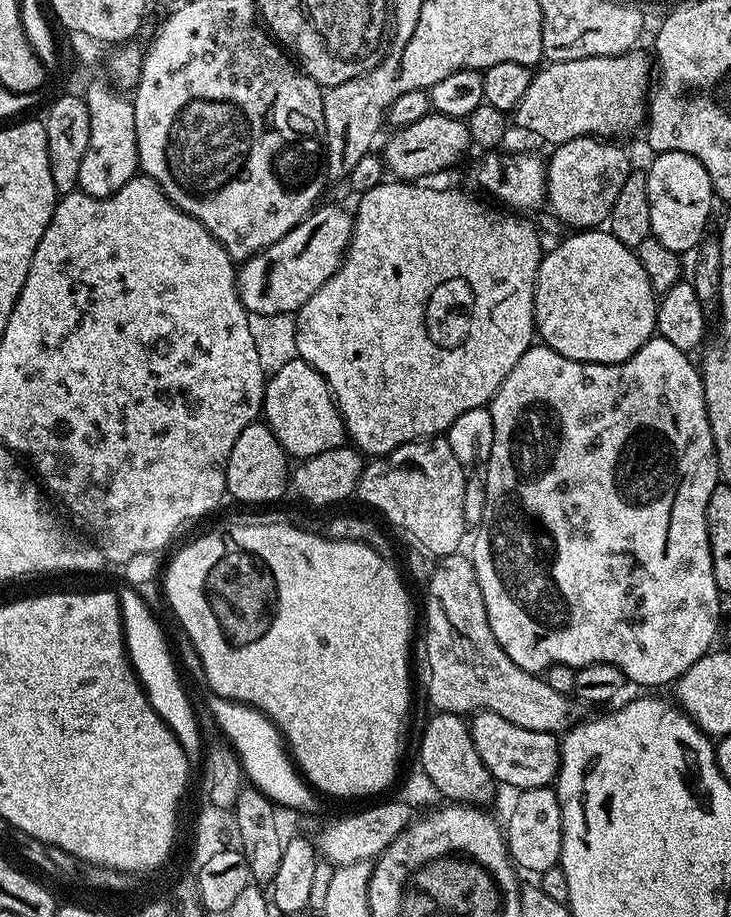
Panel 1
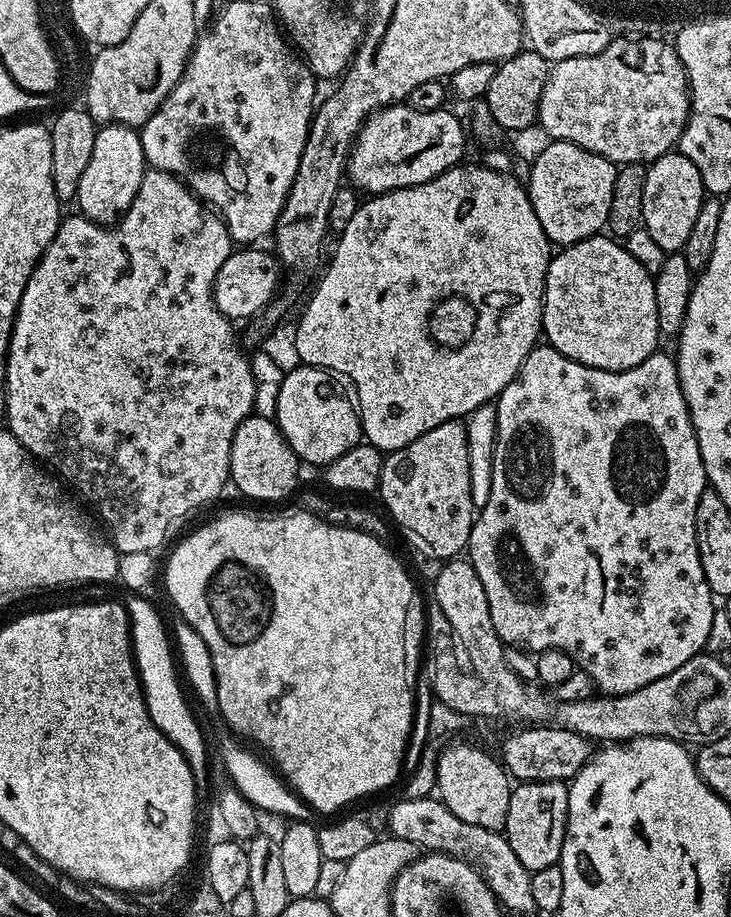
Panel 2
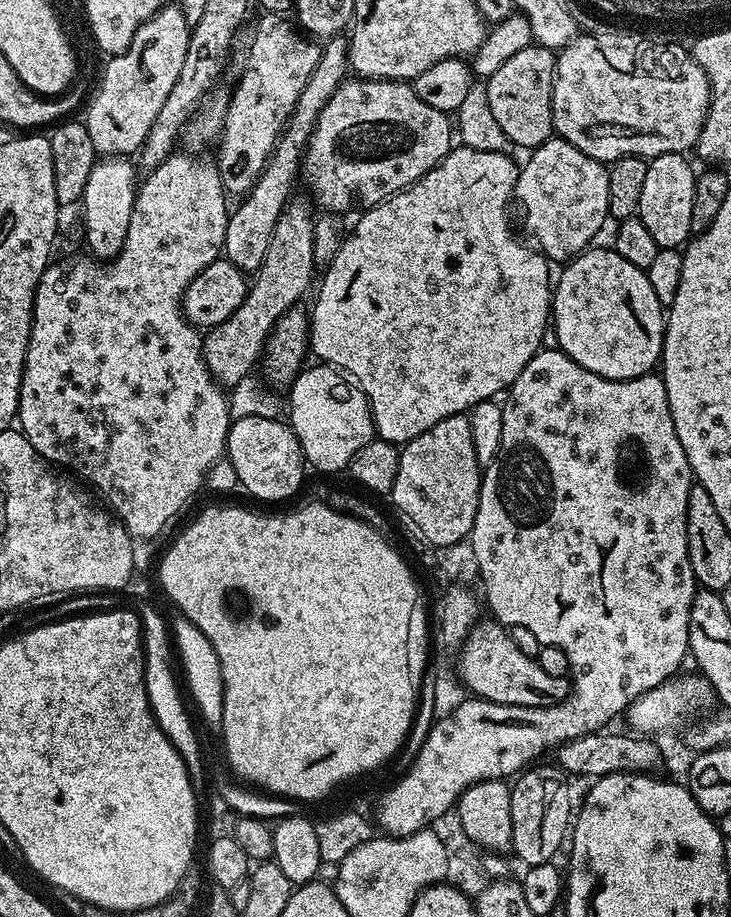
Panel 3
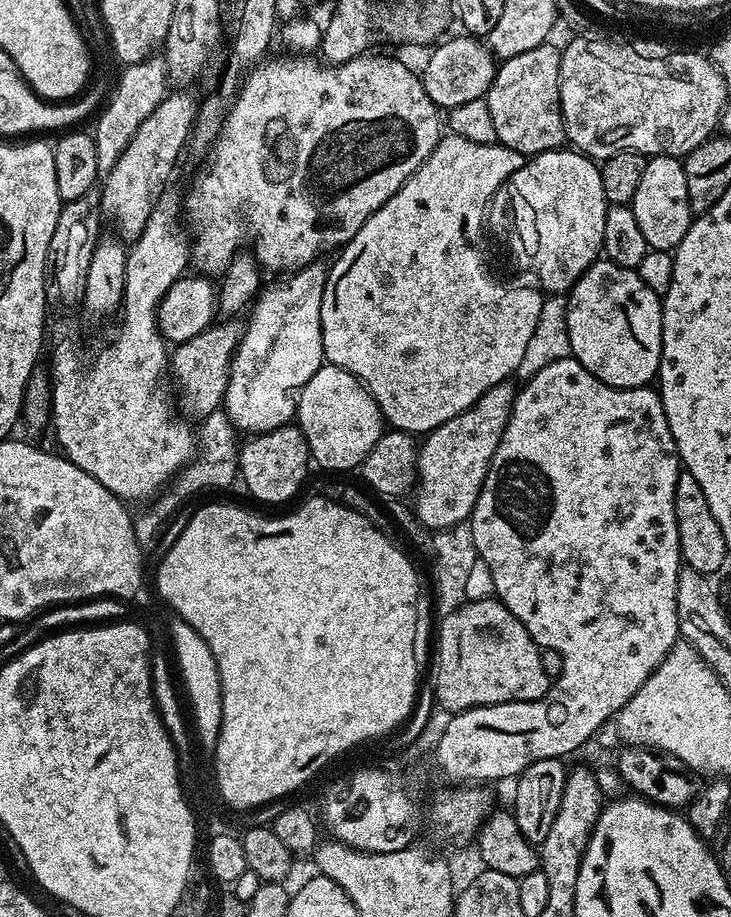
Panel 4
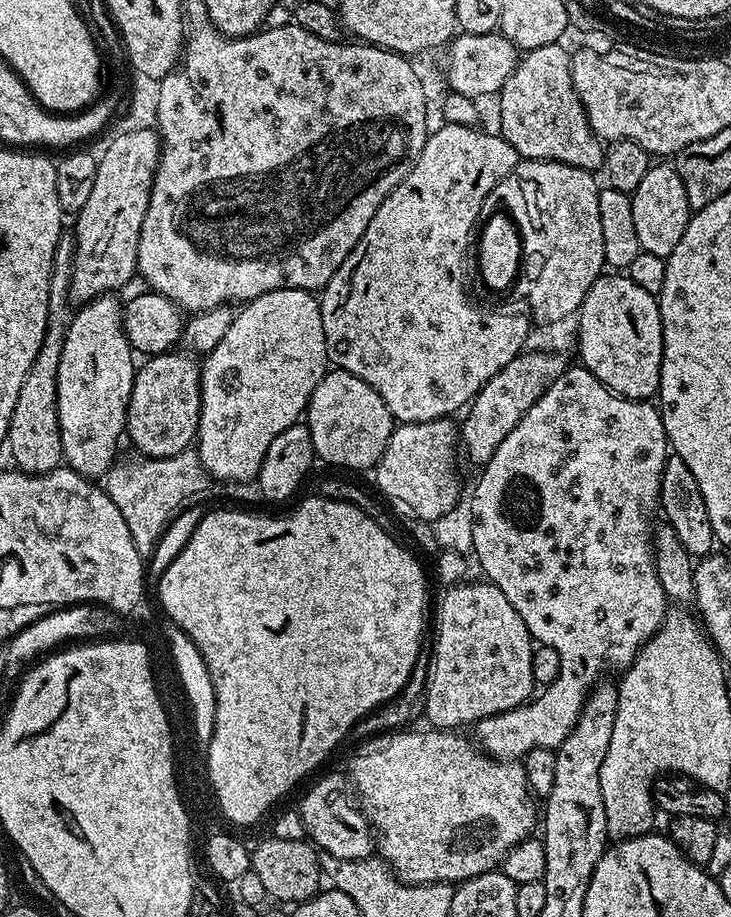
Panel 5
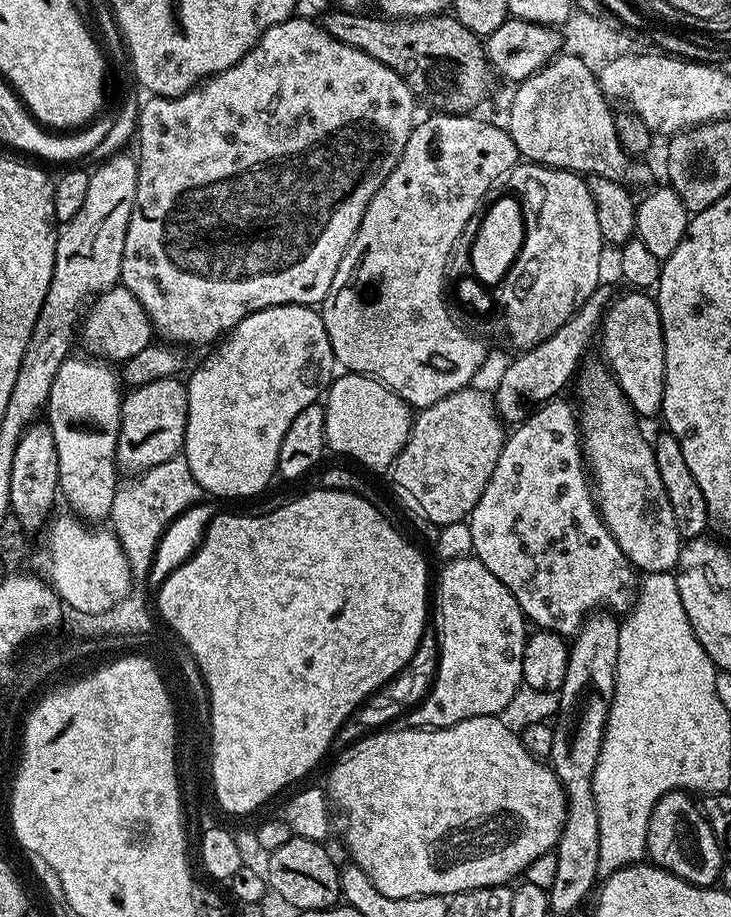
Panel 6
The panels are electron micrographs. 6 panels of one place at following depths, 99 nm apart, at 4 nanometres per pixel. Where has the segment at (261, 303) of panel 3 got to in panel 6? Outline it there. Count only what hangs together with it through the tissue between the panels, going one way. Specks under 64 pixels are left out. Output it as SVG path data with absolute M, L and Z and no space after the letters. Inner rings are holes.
M175 375L146 382L133 387L120 402L120 429L116 446L116 462L124 474L141 474L181 455L186 434L186 414L188 413L188 390L183 379Z

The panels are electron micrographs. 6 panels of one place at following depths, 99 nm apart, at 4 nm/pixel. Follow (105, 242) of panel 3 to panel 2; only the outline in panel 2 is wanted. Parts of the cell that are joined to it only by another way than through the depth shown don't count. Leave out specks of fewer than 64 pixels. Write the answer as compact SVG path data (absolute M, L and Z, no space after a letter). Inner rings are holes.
M125 124L97 127L90 162L86 165L82 179L78 181L78 194L74 204L75 207L80 207L77 208L79 215L95 224L115 225L130 206L130 202L134 202L134 194L138 194L138 186L142 186L145 171L146 161L137 129L127 128Z

